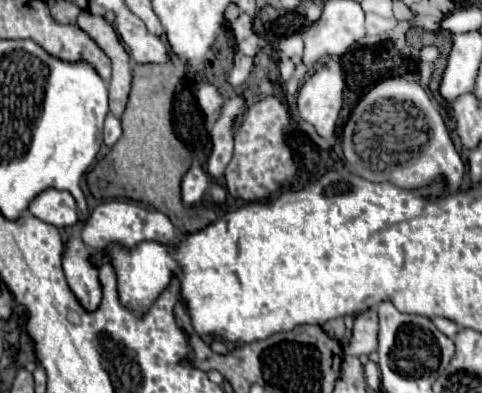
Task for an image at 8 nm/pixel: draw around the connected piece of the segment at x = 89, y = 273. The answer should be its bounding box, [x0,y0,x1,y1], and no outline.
[63,238,103,312]

